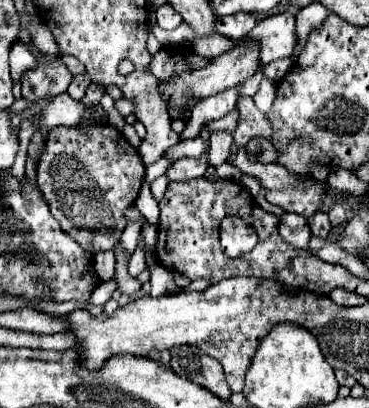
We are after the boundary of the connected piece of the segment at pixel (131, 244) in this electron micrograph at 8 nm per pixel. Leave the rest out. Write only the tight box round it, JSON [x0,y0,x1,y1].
[120,221,143,256]

